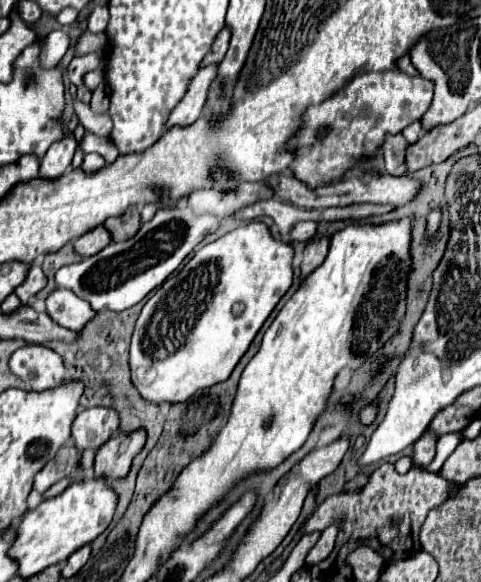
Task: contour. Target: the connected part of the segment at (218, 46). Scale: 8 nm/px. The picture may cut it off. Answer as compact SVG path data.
M224 28L218 36L216 36L216 42L210 50L210 54L206 54L206 58L202 60L202 66L208 66L208 64L214 64L214 62L222 62L226 50L228 50L228 44L230 44L230 28Z

